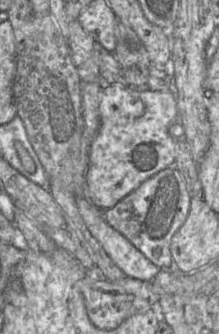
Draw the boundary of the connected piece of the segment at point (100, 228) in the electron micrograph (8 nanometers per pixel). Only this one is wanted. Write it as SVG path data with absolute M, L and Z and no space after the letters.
M87 154L83 174L84 193L81 197L76 197L78 210L86 227L125 277L140 281L152 281L162 269L154 265L126 238L114 230L105 221L103 212L94 207L86 197L85 182L88 160Z

